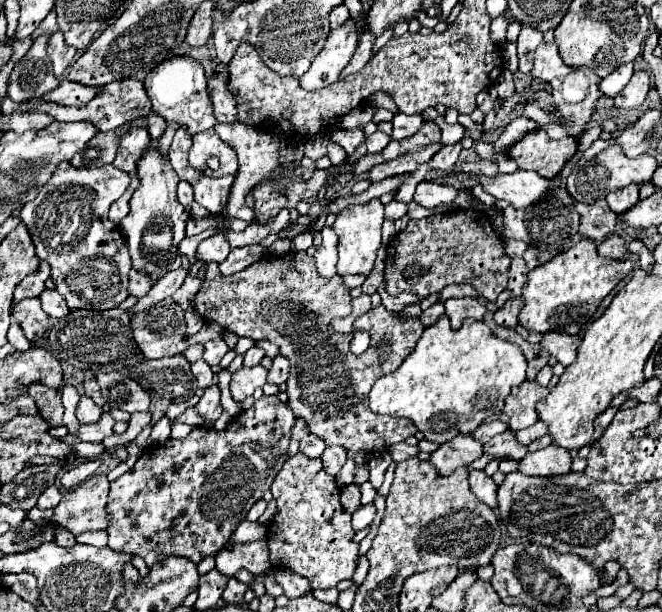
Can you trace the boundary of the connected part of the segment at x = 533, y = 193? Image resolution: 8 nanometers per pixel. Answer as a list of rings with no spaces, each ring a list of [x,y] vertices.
[[[568,163],[556,177],[544,179],[534,171],[514,171],[510,175],[498,173],[496,177],[480,175],[478,183],[482,183],[484,191],[494,195],[496,199],[508,201],[514,209],[528,209],[534,205],[534,201],[546,199],[550,193],[554,193],[554,181],[566,183],[566,177],[570,175],[574,163]]]

